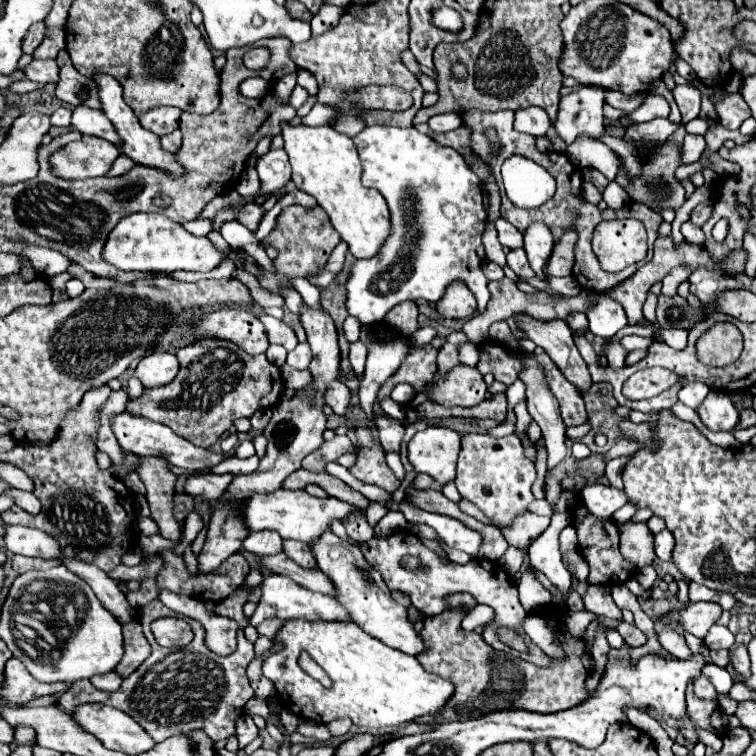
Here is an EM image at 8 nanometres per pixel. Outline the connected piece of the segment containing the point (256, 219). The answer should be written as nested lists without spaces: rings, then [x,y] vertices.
[[[244,204],[244,206],[238,206],[238,212],[240,212],[238,222],[242,222],[250,232],[256,232],[256,228],[264,216],[262,206],[260,204]]]

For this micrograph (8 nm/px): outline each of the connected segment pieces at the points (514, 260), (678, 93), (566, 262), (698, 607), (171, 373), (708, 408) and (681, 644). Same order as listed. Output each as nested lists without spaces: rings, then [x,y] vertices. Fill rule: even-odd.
[[[522,248],[508,252],[508,266],[510,266],[518,276],[524,276],[524,278],[534,278],[534,276],[536,276],[536,274],[532,272],[532,268],[530,268],[530,264],[528,264],[528,258],[526,258],[526,252],[524,252]]]
[[[675,86],[672,91],[675,102],[682,114],[682,124],[688,124],[690,120],[698,118],[700,114],[700,92],[694,86]],[[690,116],[690,118],[684,118]]]
[[[568,230],[564,236],[554,244],[552,256],[548,260],[548,278],[554,276],[572,276],[572,266],[574,266],[574,246],[576,246],[576,232]]]
[[[696,602],[688,604],[680,610],[672,610],[666,616],[662,616],[664,624],[670,624],[676,628],[676,624],[682,624],[684,632],[690,632],[696,638],[704,638],[710,630],[710,626],[720,618],[722,608],[712,602]]]
[[[152,352],[140,360],[134,376],[146,388],[154,388],[154,386],[164,386],[164,384],[172,382],[178,368],[180,368],[180,364],[178,364],[178,358],[174,354]]]
[[[710,390],[704,402],[696,408],[700,420],[714,432],[730,432],[738,424],[738,408],[732,404],[730,394]]]
[[[656,626],[656,634],[658,634],[658,642],[664,650],[668,650],[674,658],[680,658],[680,660],[688,660],[692,658],[692,650],[688,648],[684,636],[676,630],[666,630],[662,626]]]

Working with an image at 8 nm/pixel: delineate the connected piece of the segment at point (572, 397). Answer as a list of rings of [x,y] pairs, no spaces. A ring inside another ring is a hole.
[[[538,354],[538,362],[544,368],[551,392],[561,404],[560,412],[564,424],[567,427],[584,424],[588,420],[588,416],[586,416],[586,408],[584,408],[584,400],[582,400],[580,392],[572,384],[568,384],[568,380],[560,369],[546,354]]]

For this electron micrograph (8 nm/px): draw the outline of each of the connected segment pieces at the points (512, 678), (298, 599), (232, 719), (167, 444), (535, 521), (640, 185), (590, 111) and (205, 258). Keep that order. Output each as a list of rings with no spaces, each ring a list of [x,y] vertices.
[[[448,610],[424,620],[424,630],[420,634],[428,650],[418,656],[418,662],[424,666],[424,670],[454,682],[456,692],[448,700],[444,714],[438,720],[432,716],[424,716],[418,718],[416,722],[468,720],[504,708],[524,708],[530,712],[552,714],[552,712],[574,708],[576,704],[588,700],[590,692],[586,690],[584,684],[588,672],[580,660],[580,654],[584,652],[584,644],[564,644],[566,660],[562,662],[552,660],[550,668],[538,668],[518,658],[510,660],[506,652],[492,650],[492,646],[488,646],[480,634],[462,630],[460,622],[464,616],[466,616],[464,610]]]
[[[272,574],[272,576],[266,576],[264,578],[264,584],[262,584],[262,598],[258,602],[258,608],[254,612],[254,616],[250,618],[250,626],[258,626],[262,620],[266,618],[280,618],[280,620],[346,620],[350,622],[352,618],[348,616],[348,612],[344,612],[344,608],[340,608],[340,602],[330,598],[330,596],[324,596],[324,594],[318,594],[318,592],[312,592],[308,588],[302,588],[300,584],[296,584],[294,580],[288,580],[286,576],[280,576],[280,574]]]
[[[246,584],[242,588],[244,590],[238,594],[222,600],[214,610],[218,616],[228,616],[238,622],[238,650],[232,656],[222,658],[206,650],[204,628],[196,620],[188,620],[194,630],[194,640],[186,648],[162,648],[156,644],[150,632],[150,622],[154,618],[174,614],[156,598],[150,604],[138,608],[136,614],[144,628],[144,636],[152,646],[152,654],[138,666],[138,670],[132,672],[116,692],[102,692],[92,688],[90,680],[78,680],[58,698],[58,706],[68,714],[74,714],[76,706],[80,704],[98,702],[114,706],[132,716],[156,742],[162,742],[172,734],[186,734],[192,730],[204,730],[214,742],[230,738],[236,730],[236,720],[244,716],[244,704],[254,696],[254,690],[246,678],[246,666],[254,658],[254,646],[242,634],[242,630],[248,626],[248,618],[244,616],[242,606],[248,602],[252,588]]]
[[[122,412],[122,414],[118,414],[118,416],[112,418],[112,430],[114,430],[120,446],[124,448],[124,452],[132,452],[136,456],[166,458],[170,464],[180,466],[180,468],[186,468],[186,470],[192,470],[192,472],[208,470],[208,468],[220,464],[226,458],[224,454],[216,454],[216,452],[212,452],[208,448],[194,446],[192,442],[188,442],[188,440],[180,438],[178,434],[174,434],[164,424],[158,424],[158,422],[152,422],[152,420],[146,420],[146,418],[128,414],[128,412]]]
[[[524,514],[524,516],[518,516],[510,526],[502,526],[502,524],[494,524],[502,536],[506,538],[506,542],[514,548],[518,548],[520,552],[524,552],[524,562],[519,572],[514,575],[514,584],[516,586],[520,583],[521,573],[528,568],[530,560],[528,556],[528,550],[530,548],[530,540],[538,538],[550,524],[550,518],[546,516],[538,516],[538,514]]]
[[[662,144],[660,154],[654,160],[644,162],[642,176],[630,184],[624,168],[620,168],[616,182],[626,188],[634,202],[642,202],[650,208],[680,208],[684,204],[684,188],[676,180],[674,170],[680,166],[680,150],[670,144]]]
[[[584,86],[572,94],[560,98],[558,118],[554,132],[566,142],[572,144],[580,134],[590,134],[600,138],[604,134],[604,90],[594,86]]]
[[[130,214],[122,218],[116,228],[110,232],[108,242],[104,246],[104,260],[114,264],[120,270],[156,270],[156,272],[174,272],[174,270],[198,270],[210,272],[224,260],[232,260],[236,268],[246,270],[254,276],[260,276],[258,262],[248,256],[244,250],[220,250],[206,236],[196,238],[182,224],[168,220],[160,214]]]

